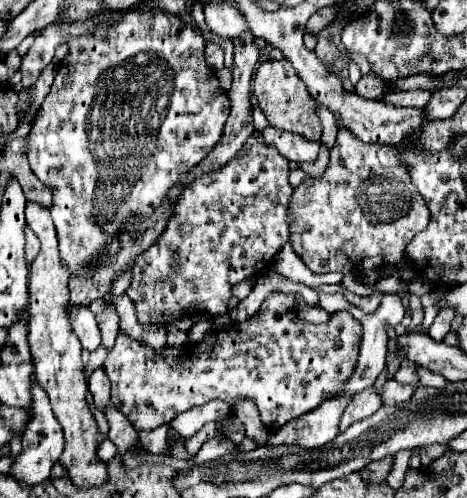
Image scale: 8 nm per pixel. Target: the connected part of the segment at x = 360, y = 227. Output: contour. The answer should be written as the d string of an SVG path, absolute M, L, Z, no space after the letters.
M339 130L325 174L321 178L307 176L307 180L295 188L289 214L293 216L289 238L291 246L313 274L349 274L359 270L367 256L385 256L385 266L395 266L395 262L405 256L407 242L411 242L415 234L423 232L429 222L427 204L411 184L407 168L397 160L395 148L359 142L359 138L355 138L349 130Z

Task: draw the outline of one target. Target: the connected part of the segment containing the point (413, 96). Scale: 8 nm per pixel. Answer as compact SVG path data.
M421 88L384 96L381 101L401 107L422 108L432 99L434 91Z

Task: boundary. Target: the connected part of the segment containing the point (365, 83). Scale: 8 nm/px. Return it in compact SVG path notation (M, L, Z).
M367 74L367 76L361 76L359 84L357 84L357 94L367 98L367 100L379 100L383 96L383 86L385 86L385 80L375 76L375 74Z

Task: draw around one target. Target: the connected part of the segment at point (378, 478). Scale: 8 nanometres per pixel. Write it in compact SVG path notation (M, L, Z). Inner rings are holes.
M383 458L383 460L379 460L379 462L369 464L369 466L363 468L359 474L361 474L363 480L367 480L367 482L383 482L383 480L387 478L391 466L393 466L393 458Z

